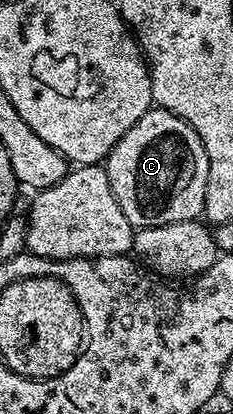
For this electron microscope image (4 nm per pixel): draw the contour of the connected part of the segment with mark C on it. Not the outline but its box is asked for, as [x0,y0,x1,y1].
[104,109,209,229]

